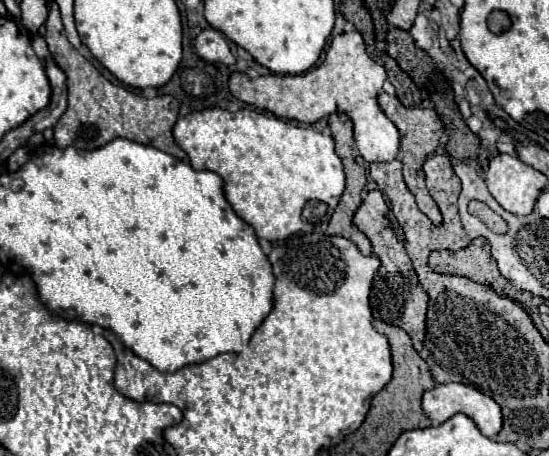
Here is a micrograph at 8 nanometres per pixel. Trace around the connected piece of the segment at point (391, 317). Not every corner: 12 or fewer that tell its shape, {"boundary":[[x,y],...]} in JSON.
{"boundary":[[369,191],[353,223],[381,259],[373,317],[423,347],[429,297],[381,191]]}

